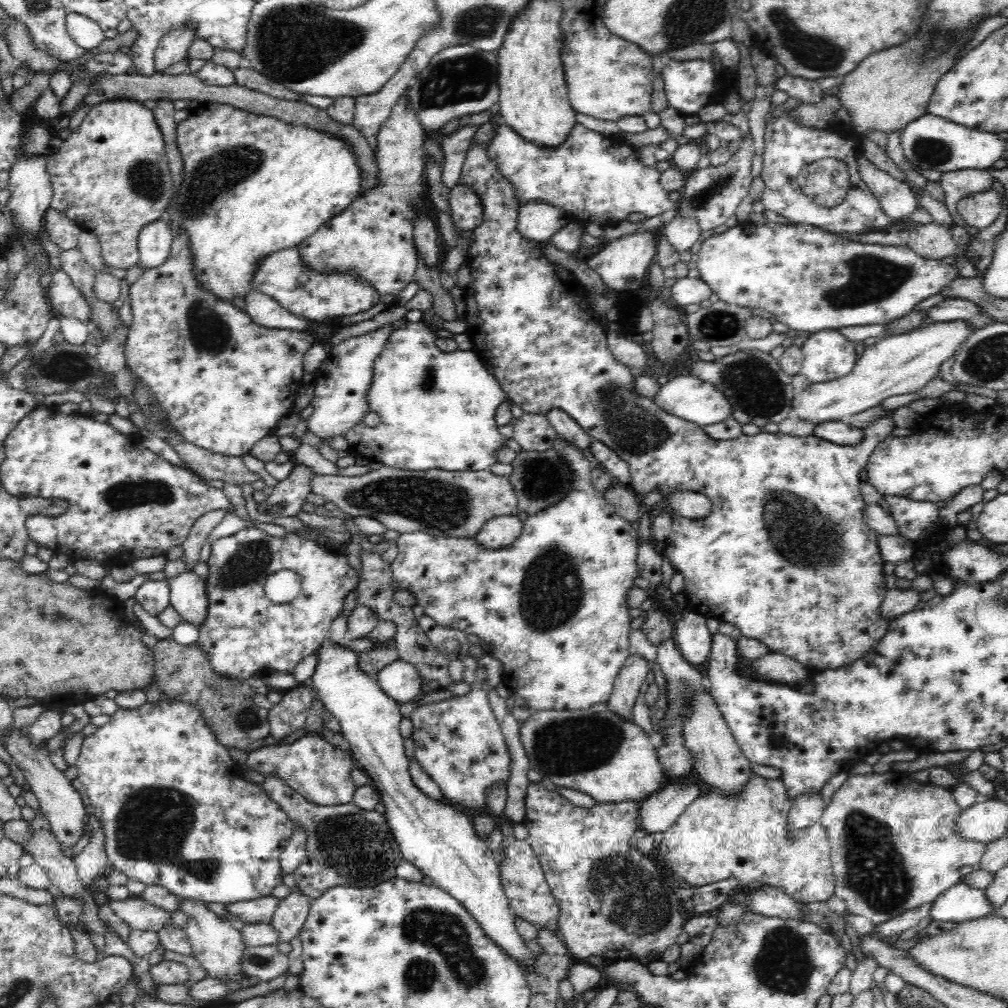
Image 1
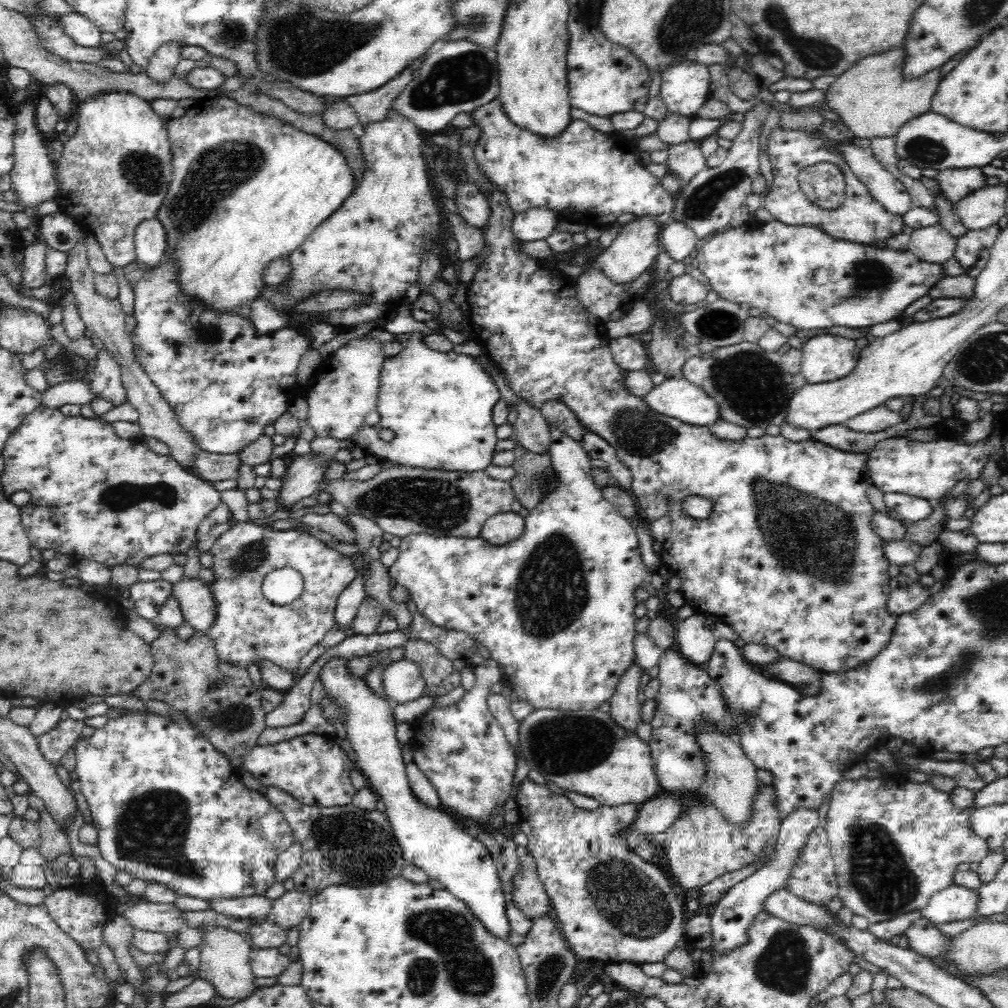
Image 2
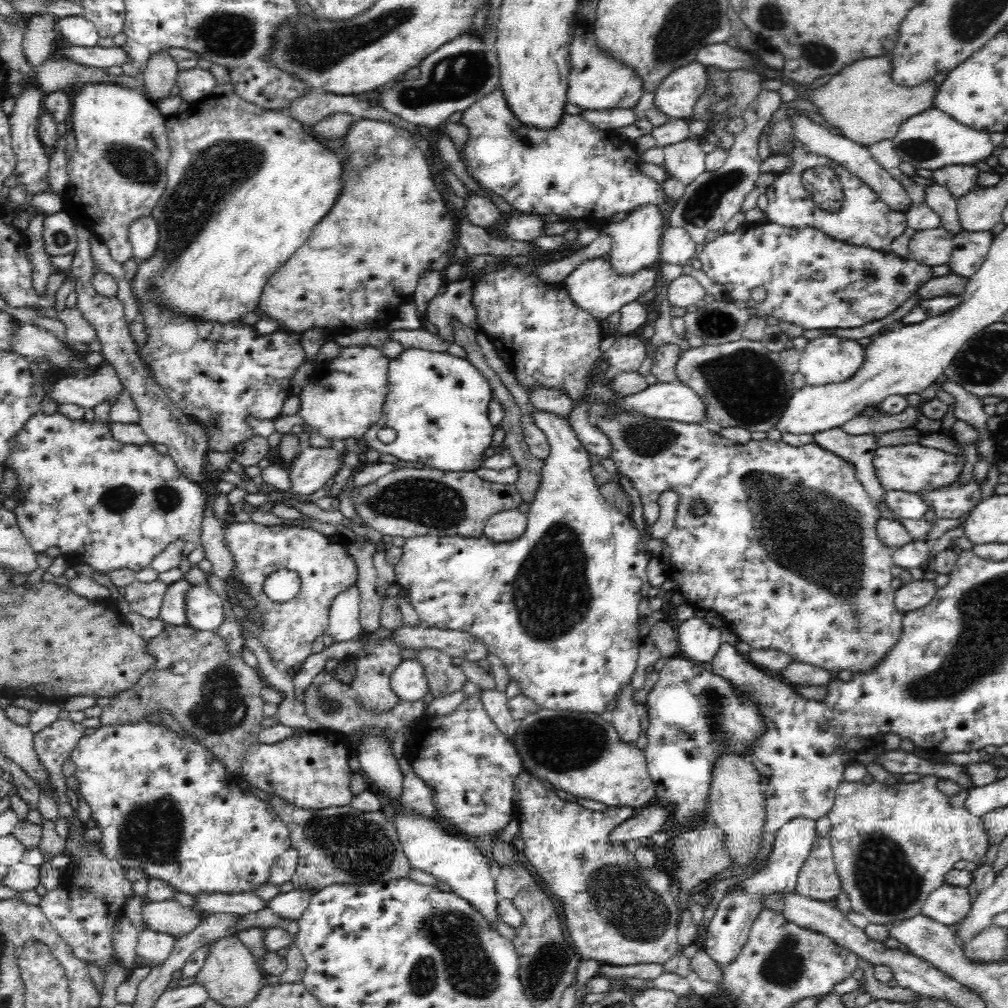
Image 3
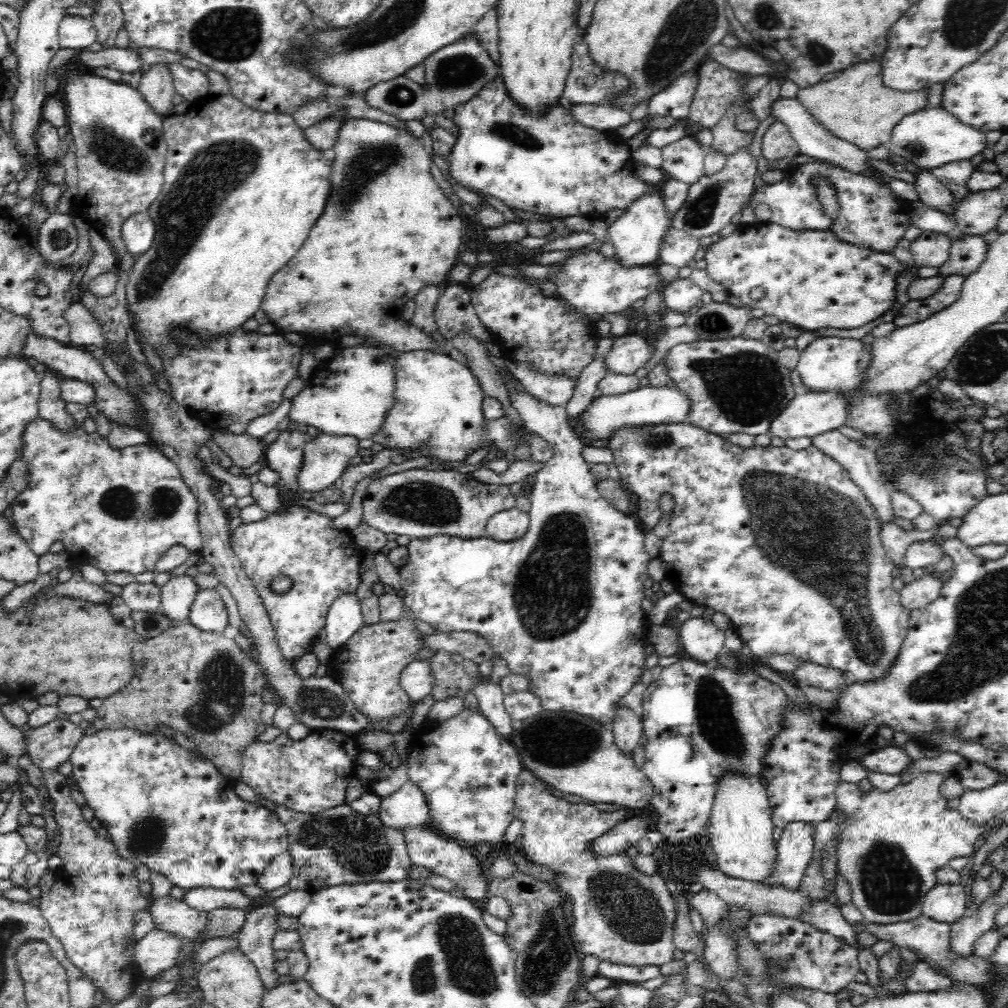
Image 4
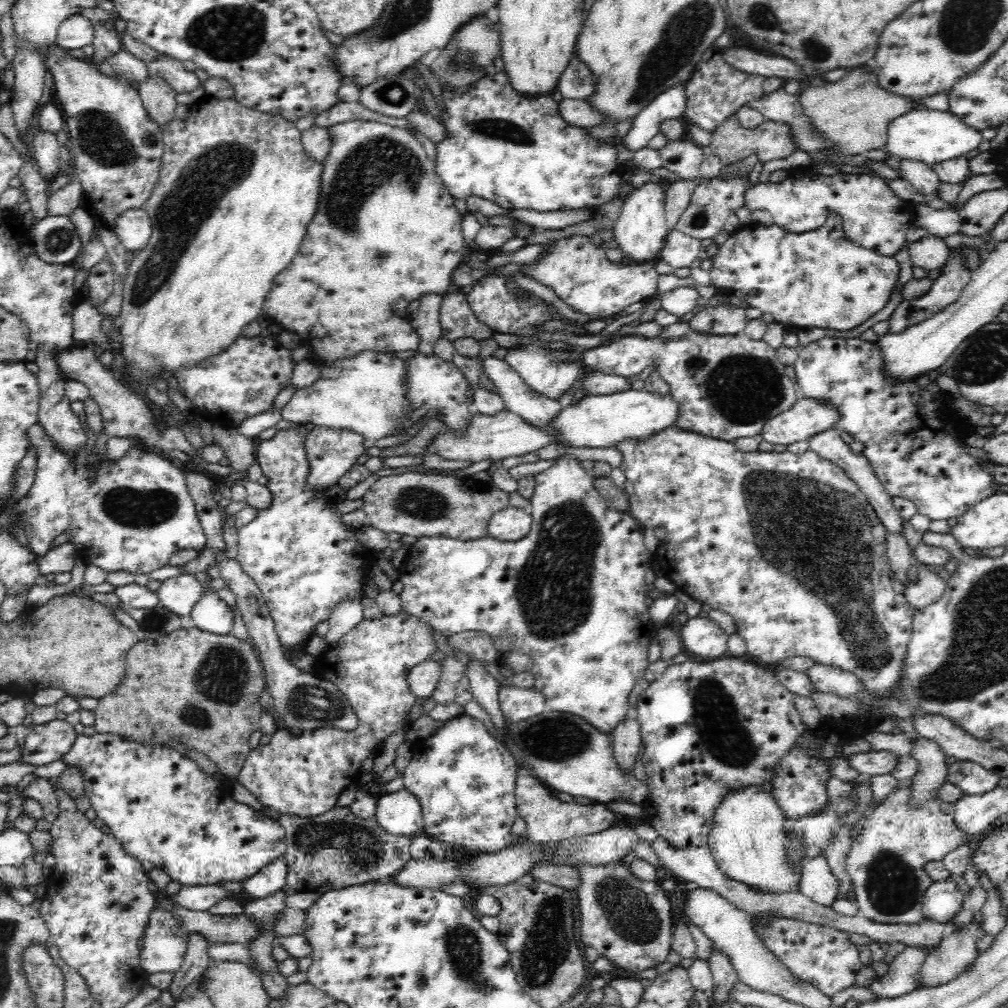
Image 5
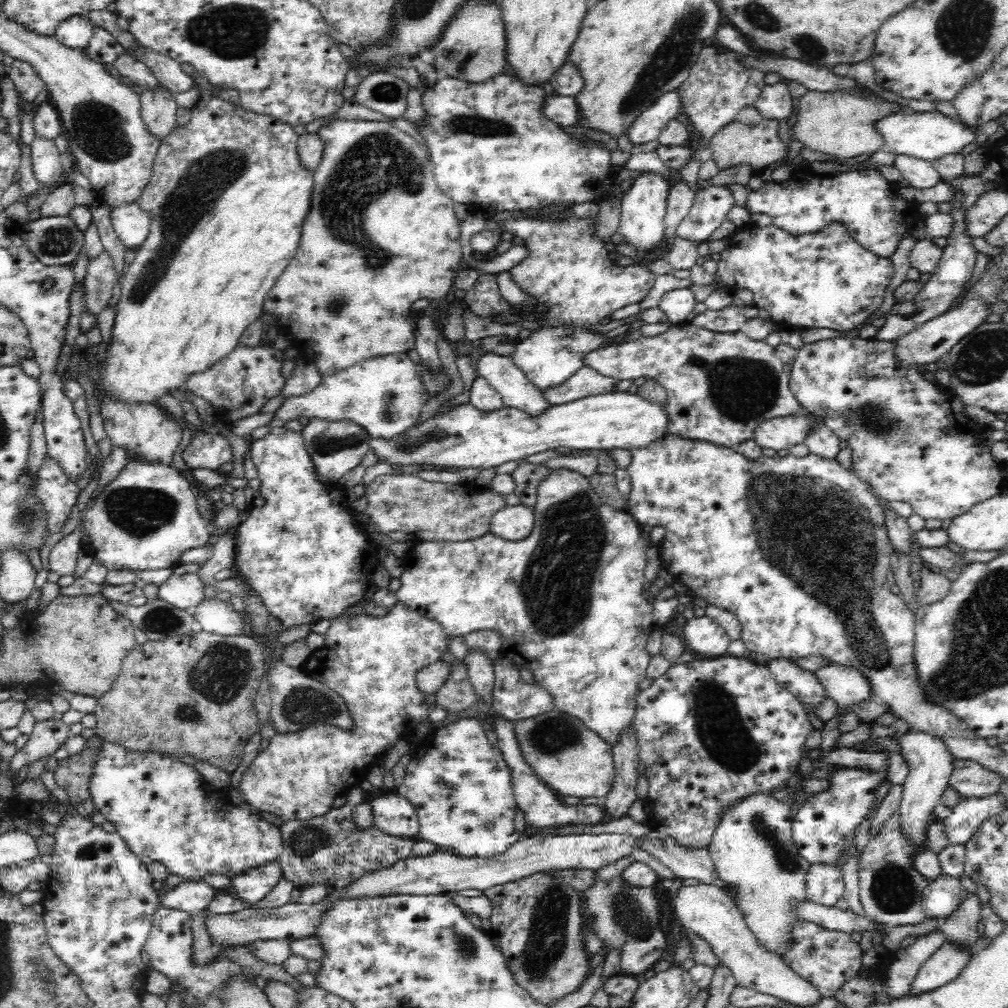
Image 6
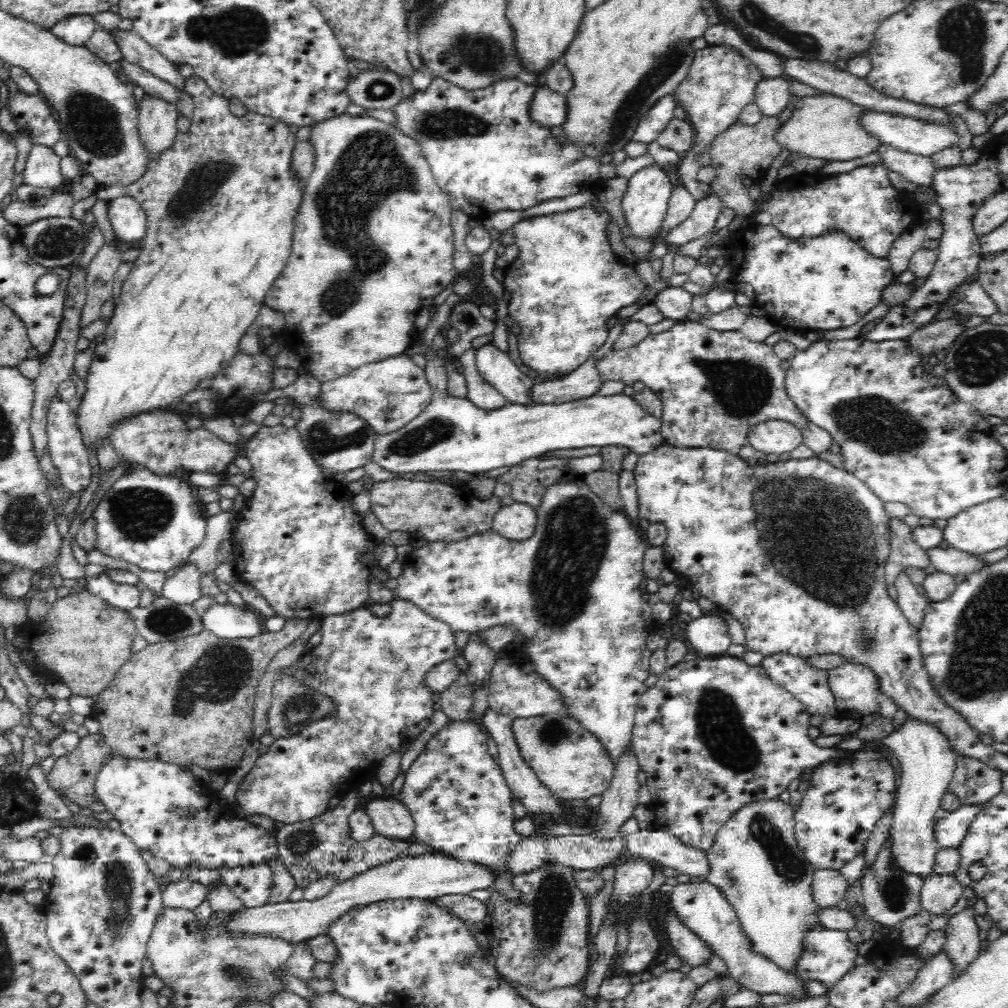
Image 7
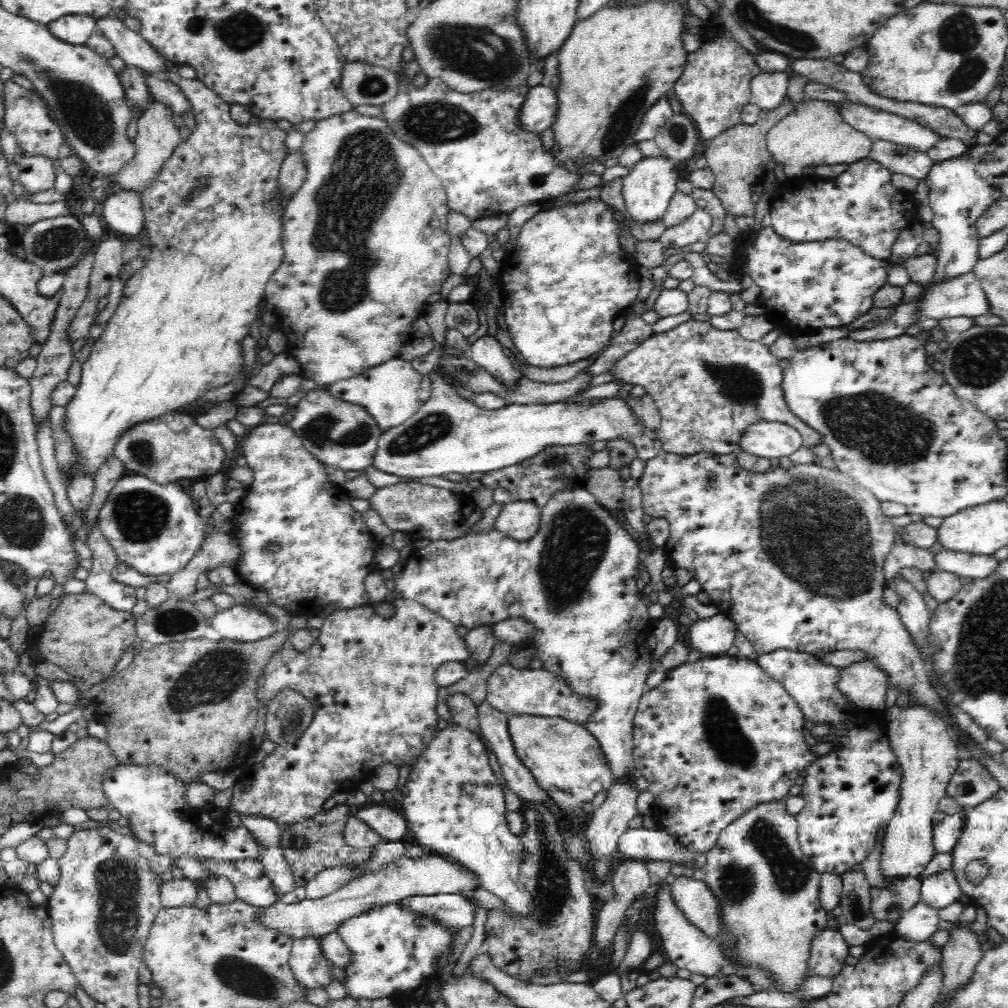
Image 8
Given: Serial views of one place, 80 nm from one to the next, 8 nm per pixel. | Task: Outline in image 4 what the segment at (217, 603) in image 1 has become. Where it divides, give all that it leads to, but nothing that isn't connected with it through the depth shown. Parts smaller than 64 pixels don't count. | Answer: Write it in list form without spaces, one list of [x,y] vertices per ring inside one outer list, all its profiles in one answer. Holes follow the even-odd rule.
[[[292,426],[280,431],[275,441],[265,445],[262,463],[264,468],[272,469],[278,474],[278,481],[274,483],[274,487],[278,489],[280,508],[276,512],[268,512],[264,518],[256,522],[242,523],[229,539],[245,574],[252,580],[262,597],[274,627],[278,646],[283,657],[289,662],[311,650],[320,629],[325,626],[328,609],[334,600],[346,594],[356,594],[361,583],[362,570],[363,550],[354,543],[349,532],[333,528],[332,518],[328,515],[298,504],[301,499],[298,475],[303,465],[305,442],[303,428]],[[280,578],[287,578],[291,583],[289,590],[284,593],[276,593],[272,588],[272,584]]]

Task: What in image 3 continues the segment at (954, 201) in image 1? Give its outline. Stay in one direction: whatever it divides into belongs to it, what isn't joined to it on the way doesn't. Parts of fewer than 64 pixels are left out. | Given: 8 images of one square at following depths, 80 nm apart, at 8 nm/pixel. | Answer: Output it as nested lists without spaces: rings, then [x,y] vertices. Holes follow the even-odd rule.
[[[950,164],[933,171],[932,179],[944,186],[954,199],[968,195],[977,189],[976,174],[979,170],[970,164]]]

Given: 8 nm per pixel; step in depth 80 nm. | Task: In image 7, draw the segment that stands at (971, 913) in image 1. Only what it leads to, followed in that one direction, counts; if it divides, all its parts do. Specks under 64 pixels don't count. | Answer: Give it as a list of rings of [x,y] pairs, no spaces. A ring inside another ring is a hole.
[[[934,874],[923,878],[921,886],[921,908],[940,916],[952,908],[962,896],[963,886],[952,874]]]

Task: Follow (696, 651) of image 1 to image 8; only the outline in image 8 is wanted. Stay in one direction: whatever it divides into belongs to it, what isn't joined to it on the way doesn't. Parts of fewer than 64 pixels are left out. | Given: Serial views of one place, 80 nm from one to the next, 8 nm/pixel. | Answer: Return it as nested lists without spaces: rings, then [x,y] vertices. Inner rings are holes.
[[[719,613],[705,619],[698,619],[695,623],[692,623],[688,636],[692,647],[701,652],[702,656],[717,657],[726,655],[727,650],[734,646],[737,632],[735,622],[728,615]]]

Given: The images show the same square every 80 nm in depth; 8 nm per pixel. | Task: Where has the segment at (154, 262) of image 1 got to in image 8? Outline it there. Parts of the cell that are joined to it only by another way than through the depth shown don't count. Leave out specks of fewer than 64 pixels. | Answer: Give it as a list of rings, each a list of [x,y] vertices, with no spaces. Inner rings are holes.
[[[120,188],[108,194],[101,204],[101,221],[107,232],[125,239],[128,236],[136,236],[144,227],[143,206],[135,192]]]

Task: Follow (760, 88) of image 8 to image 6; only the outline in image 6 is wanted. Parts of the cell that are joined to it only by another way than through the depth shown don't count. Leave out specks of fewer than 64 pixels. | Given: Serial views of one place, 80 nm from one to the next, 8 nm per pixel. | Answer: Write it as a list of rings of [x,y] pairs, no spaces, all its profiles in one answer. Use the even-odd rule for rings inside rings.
[[[784,82],[766,85],[762,88],[760,97],[753,105],[763,118],[782,120],[792,114],[794,99]]]

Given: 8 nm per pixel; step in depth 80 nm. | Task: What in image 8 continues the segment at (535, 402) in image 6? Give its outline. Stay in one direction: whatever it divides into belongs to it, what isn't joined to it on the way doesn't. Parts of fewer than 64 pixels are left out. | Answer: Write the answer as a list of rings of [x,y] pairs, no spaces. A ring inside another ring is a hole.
[[[486,334],[479,337],[469,345],[468,354],[478,366],[492,376],[496,376],[496,380],[499,380],[501,384],[510,386],[523,377],[521,372],[514,371],[510,359],[506,357],[504,348],[496,336]]]

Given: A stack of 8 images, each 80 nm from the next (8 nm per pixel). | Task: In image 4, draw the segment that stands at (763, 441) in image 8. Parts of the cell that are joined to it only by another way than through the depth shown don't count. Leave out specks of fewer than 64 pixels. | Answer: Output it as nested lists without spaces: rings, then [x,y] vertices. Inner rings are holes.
[[[812,392],[795,395],[785,409],[768,424],[768,435],[782,440],[800,437],[812,438],[829,430],[836,430],[844,424],[847,414],[848,399],[838,392]]]

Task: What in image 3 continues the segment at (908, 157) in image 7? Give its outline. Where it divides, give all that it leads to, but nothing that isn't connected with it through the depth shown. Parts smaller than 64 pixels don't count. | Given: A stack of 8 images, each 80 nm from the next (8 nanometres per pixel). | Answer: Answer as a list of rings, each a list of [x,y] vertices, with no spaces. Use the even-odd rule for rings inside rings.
[[[934,180],[925,188],[925,203],[941,218],[941,226],[950,233],[961,231],[958,223],[957,200],[951,196],[950,191]]]

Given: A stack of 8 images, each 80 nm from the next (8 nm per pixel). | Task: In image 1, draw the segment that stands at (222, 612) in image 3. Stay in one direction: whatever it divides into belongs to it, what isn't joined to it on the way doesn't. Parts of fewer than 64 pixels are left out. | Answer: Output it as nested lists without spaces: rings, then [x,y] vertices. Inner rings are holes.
[[[184,572],[167,582],[170,584],[170,605],[178,610],[183,622],[199,627],[208,618],[210,606],[205,580],[194,572]]]

